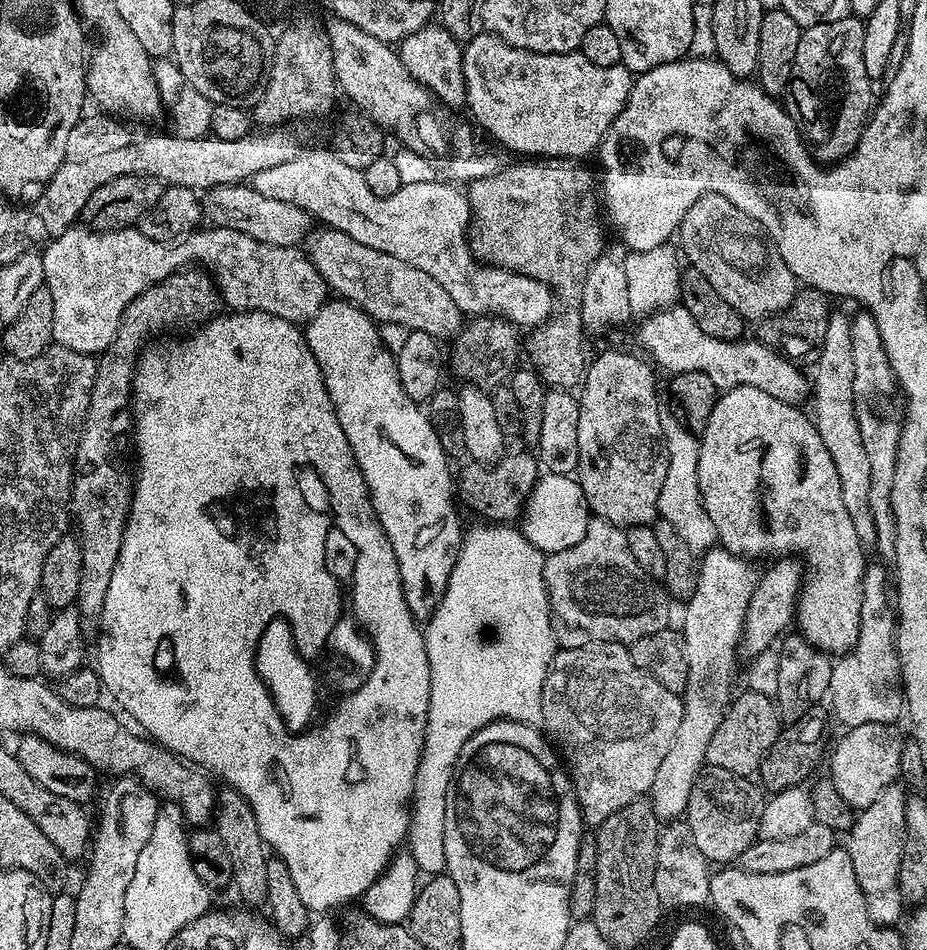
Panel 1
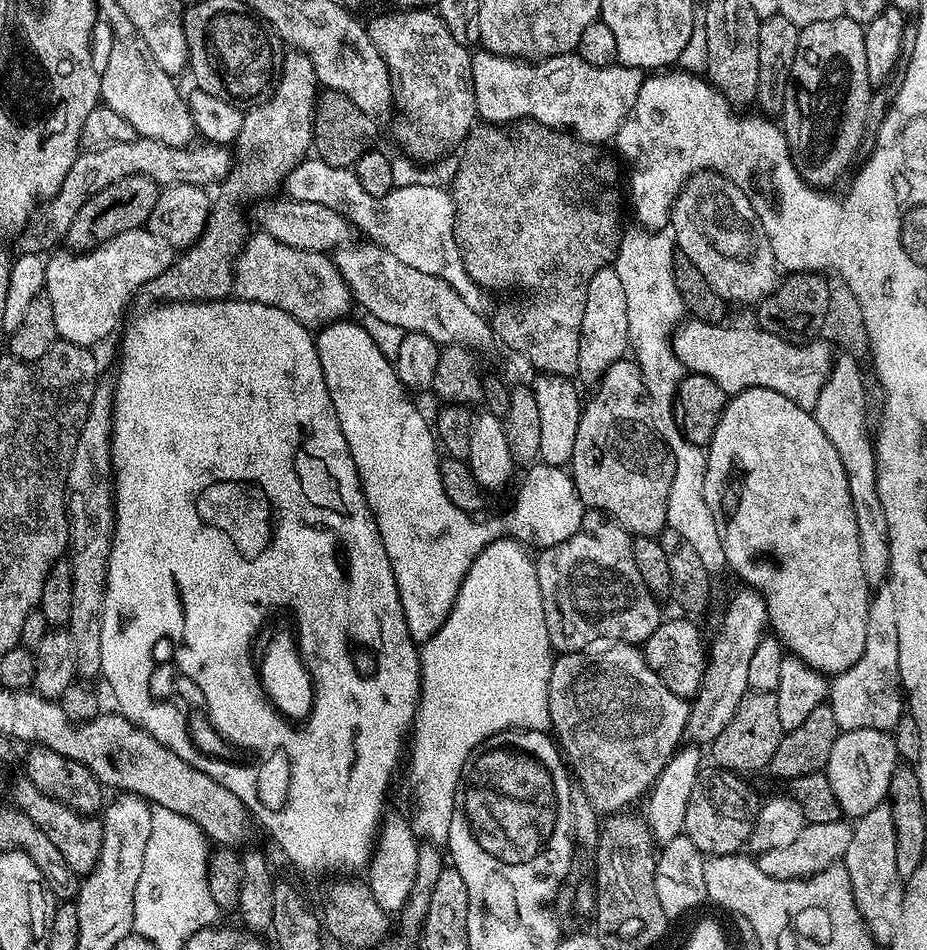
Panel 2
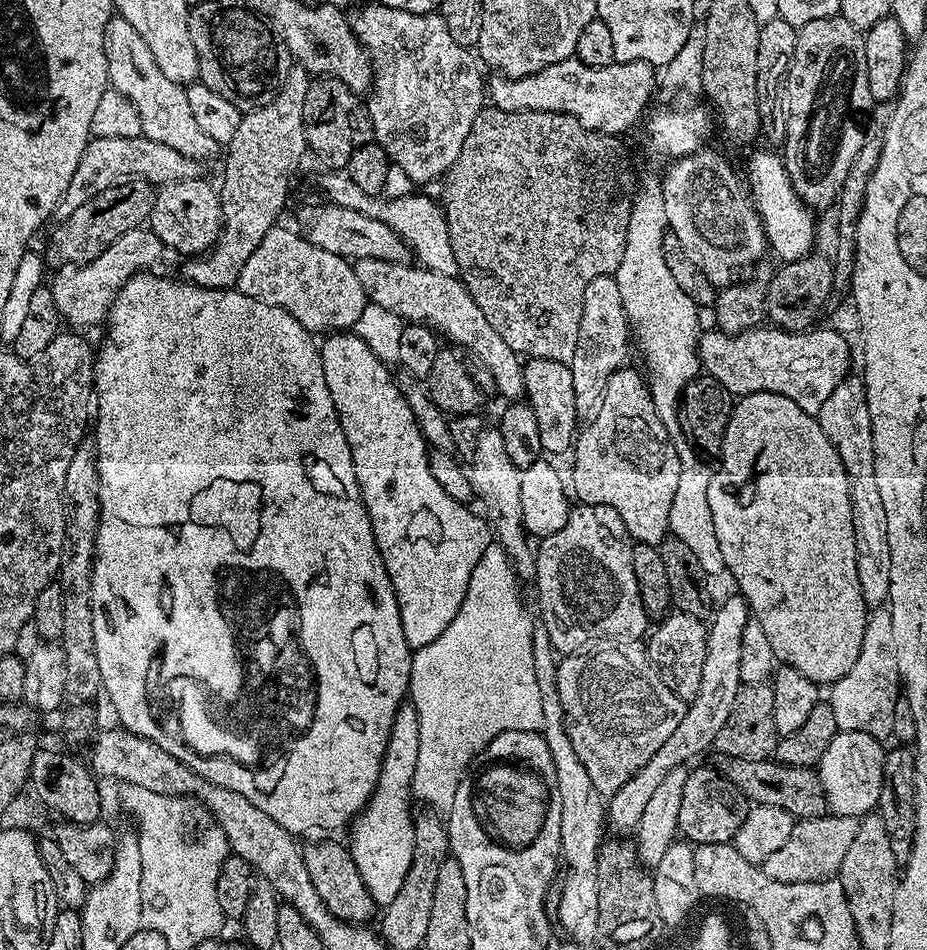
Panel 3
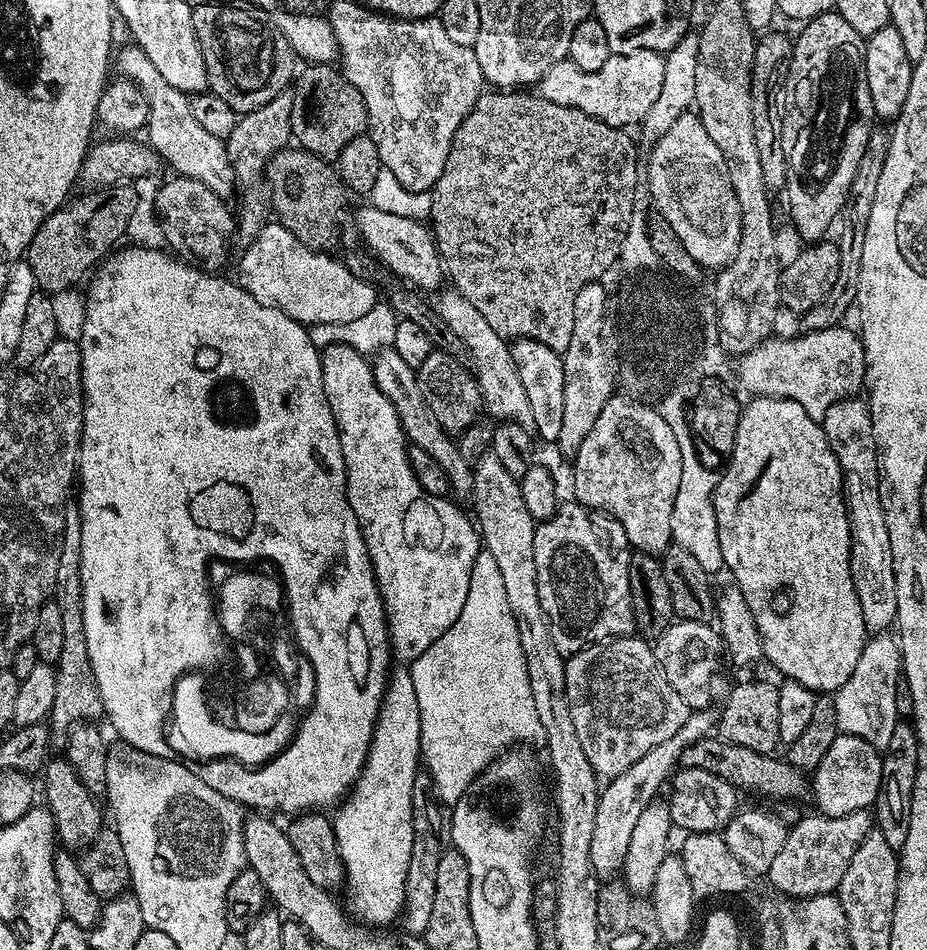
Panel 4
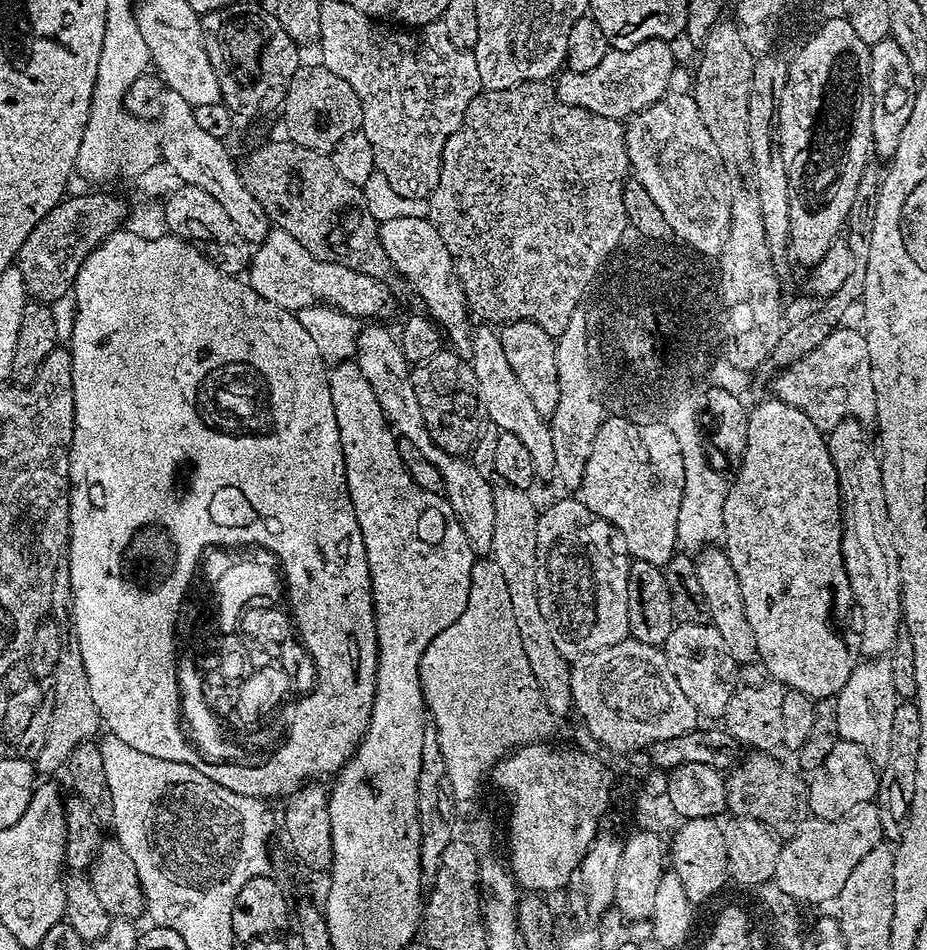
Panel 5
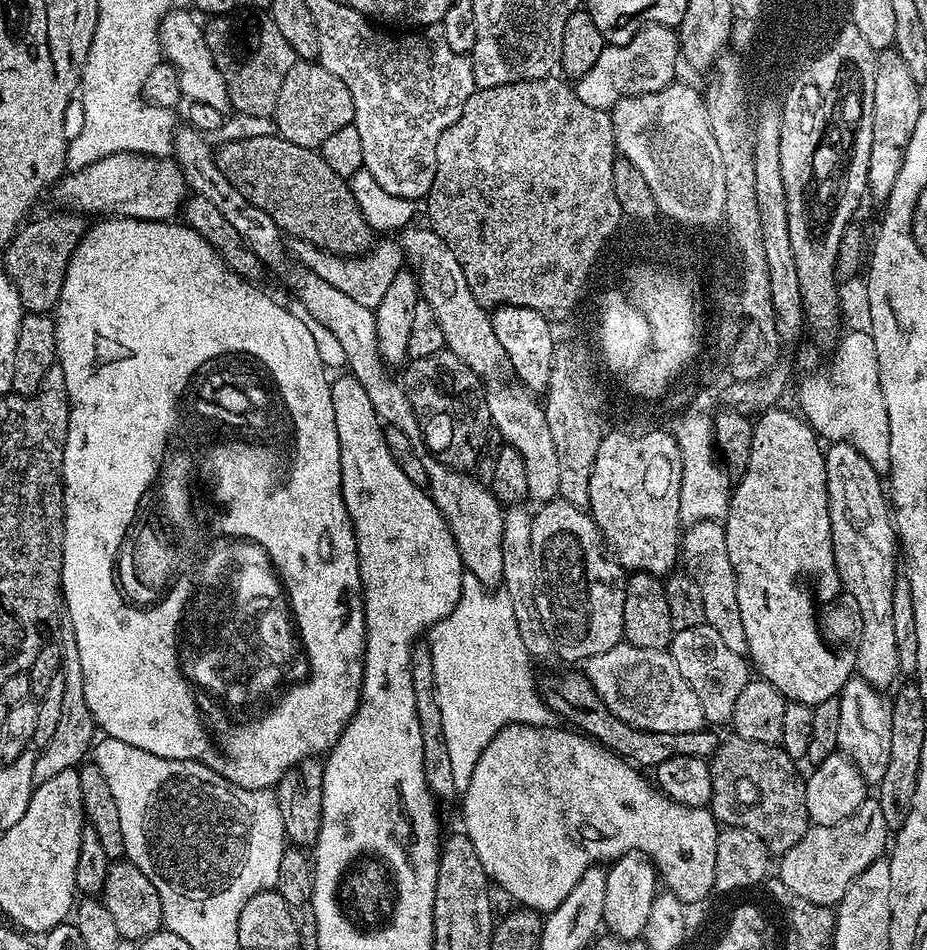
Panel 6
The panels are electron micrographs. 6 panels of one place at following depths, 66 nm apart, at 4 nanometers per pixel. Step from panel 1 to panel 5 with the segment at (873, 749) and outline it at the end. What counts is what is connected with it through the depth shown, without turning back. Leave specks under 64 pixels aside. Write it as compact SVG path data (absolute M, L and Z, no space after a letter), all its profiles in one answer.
M840 739L834 750L830 750L826 762L822 762L822 766L818 766L811 773L807 785L809 813L818 820L833 820L842 818L842 814L850 814L854 806L873 803L880 777L877 765L872 764L870 758L866 758L866 750L862 750L862 746Z

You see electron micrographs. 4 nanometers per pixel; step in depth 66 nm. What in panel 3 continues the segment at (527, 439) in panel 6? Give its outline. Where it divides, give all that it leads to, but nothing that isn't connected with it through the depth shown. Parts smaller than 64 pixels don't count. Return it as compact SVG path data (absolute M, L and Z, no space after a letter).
M362 258L355 261L354 267L358 282L362 282L362 290L371 303L393 311L405 321L426 324L441 337L449 336L453 345L468 347L473 354L478 354L486 362L487 369L494 376L498 393L501 397L505 396L505 401L516 402L524 396L524 366L521 357L510 346L506 346L498 330L486 322L486 314L478 310L478 302L470 298L460 279L432 272L423 266L408 268L407 263L395 264L378 258Z

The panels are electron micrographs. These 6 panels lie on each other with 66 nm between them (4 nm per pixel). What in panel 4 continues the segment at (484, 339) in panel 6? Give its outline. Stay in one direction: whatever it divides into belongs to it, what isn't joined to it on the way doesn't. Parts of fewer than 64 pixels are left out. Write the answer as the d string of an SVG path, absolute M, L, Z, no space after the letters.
M365 206L356 212L356 228L360 231L361 242L373 252L371 255L380 264L384 263L394 275L401 276L404 279L401 281L407 282L413 289L439 289L445 283L446 273L440 251L436 248L435 239L427 223L406 218L402 214L386 214L386 210Z

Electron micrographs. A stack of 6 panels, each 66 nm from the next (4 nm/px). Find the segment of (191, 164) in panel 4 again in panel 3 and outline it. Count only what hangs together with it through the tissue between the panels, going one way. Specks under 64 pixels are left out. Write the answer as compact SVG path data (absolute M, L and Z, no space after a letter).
M116 14L108 23L107 43L108 83L111 91L132 101L142 122L143 135L154 142L162 142L162 146L178 150L178 154L186 154L186 158L207 162L218 151L218 145L197 125L186 100L185 89L170 82L170 78L158 70L158 62L154 62L154 54L150 54L150 46L146 46L142 34L138 34L138 30L134 30L126 18Z

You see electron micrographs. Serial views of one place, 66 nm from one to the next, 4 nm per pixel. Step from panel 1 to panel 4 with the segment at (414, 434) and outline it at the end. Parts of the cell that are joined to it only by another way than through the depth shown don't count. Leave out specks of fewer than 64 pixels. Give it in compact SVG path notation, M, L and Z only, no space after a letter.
M336 344L323 349L320 365L322 366L322 386L326 390L326 398L330 402L332 413L336 419L336 429L340 435L340 445L342 446L344 469L348 471L348 501L360 523L360 529L366 542L366 550L372 560L372 569L378 582L380 597L384 603L384 617L388 620L390 652L391 655L396 655L404 663L404 666L408 666L411 665L412 661L417 660L439 636L446 634L446 630L450 630L450 626L456 621L458 614L462 614L462 606L466 606L466 594L470 590L472 567L476 561L476 555L482 551L480 533L477 525L470 519L469 513L467 516L458 505L451 504L451 499L435 496L434 494L426 494L426 490L422 490L422 486L418 482L418 478L408 461L410 445L400 425L400 419L394 410L394 406L390 406L390 398L386 398L386 394L382 394L382 390L378 390L378 386L374 382L374 374L372 373L369 357L364 352L352 348L350 345Z

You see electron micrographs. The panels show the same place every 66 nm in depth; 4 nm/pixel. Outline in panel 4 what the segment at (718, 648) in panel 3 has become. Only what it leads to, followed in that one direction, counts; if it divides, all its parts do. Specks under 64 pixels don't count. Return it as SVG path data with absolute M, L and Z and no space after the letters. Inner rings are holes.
M708 710L693 711L678 730L666 742L658 742L654 750L646 750L630 770L622 770L613 780L607 781L603 785L598 802L598 814L594 814L594 834L590 838L590 866L597 877L612 878L612 876L621 871L624 867L626 858L626 846L630 846L630 838L634 831L635 824L638 823L638 817L642 810L657 799L660 787L669 783L674 769L679 765L682 750L694 742L703 740L714 728L714 716ZM608 876L608 877L604 877Z

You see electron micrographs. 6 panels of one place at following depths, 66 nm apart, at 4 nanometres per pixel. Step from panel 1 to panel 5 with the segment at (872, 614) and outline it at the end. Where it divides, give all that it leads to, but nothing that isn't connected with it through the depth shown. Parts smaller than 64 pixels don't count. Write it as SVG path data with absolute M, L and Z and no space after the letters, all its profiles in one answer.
M868 658L852 669L846 686L835 696L838 734L846 742L855 742L866 750L866 758L883 766L890 754L890 733L898 697L892 685L892 665L884 658Z

